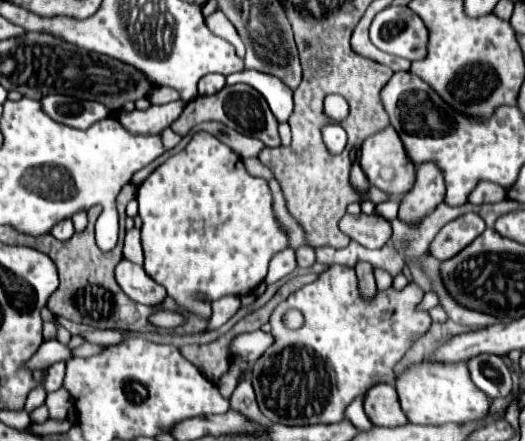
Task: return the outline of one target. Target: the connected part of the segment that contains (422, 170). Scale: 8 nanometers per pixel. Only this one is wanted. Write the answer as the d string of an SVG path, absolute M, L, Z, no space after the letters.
M421 164L417 166L417 180L413 188L403 194L399 206L399 220L405 224L419 224L429 212L435 210L437 204L443 202L445 182L441 180L441 170L437 166Z

